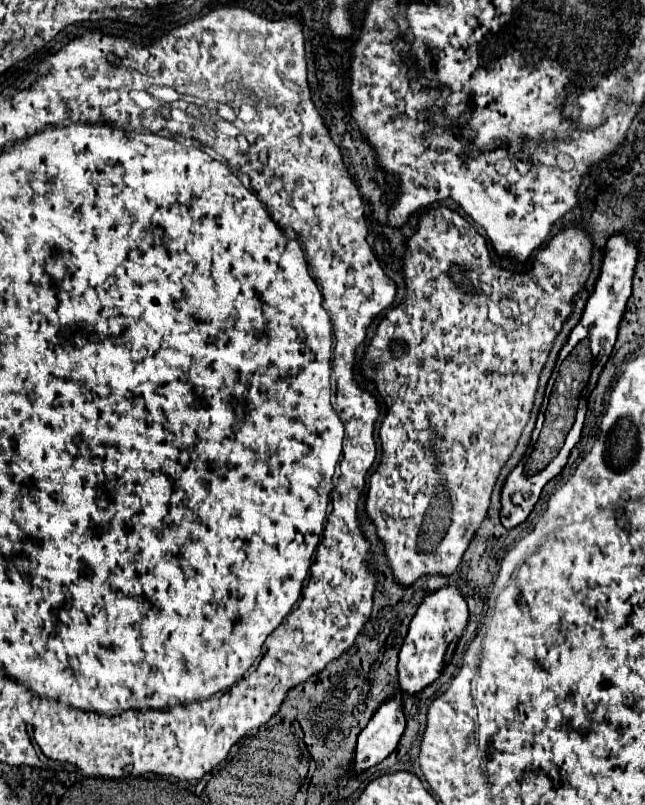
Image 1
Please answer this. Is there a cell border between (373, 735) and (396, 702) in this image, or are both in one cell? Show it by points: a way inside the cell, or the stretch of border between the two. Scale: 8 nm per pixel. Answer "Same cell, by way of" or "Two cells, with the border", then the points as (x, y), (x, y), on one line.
Same cell, by way of (372, 734)

